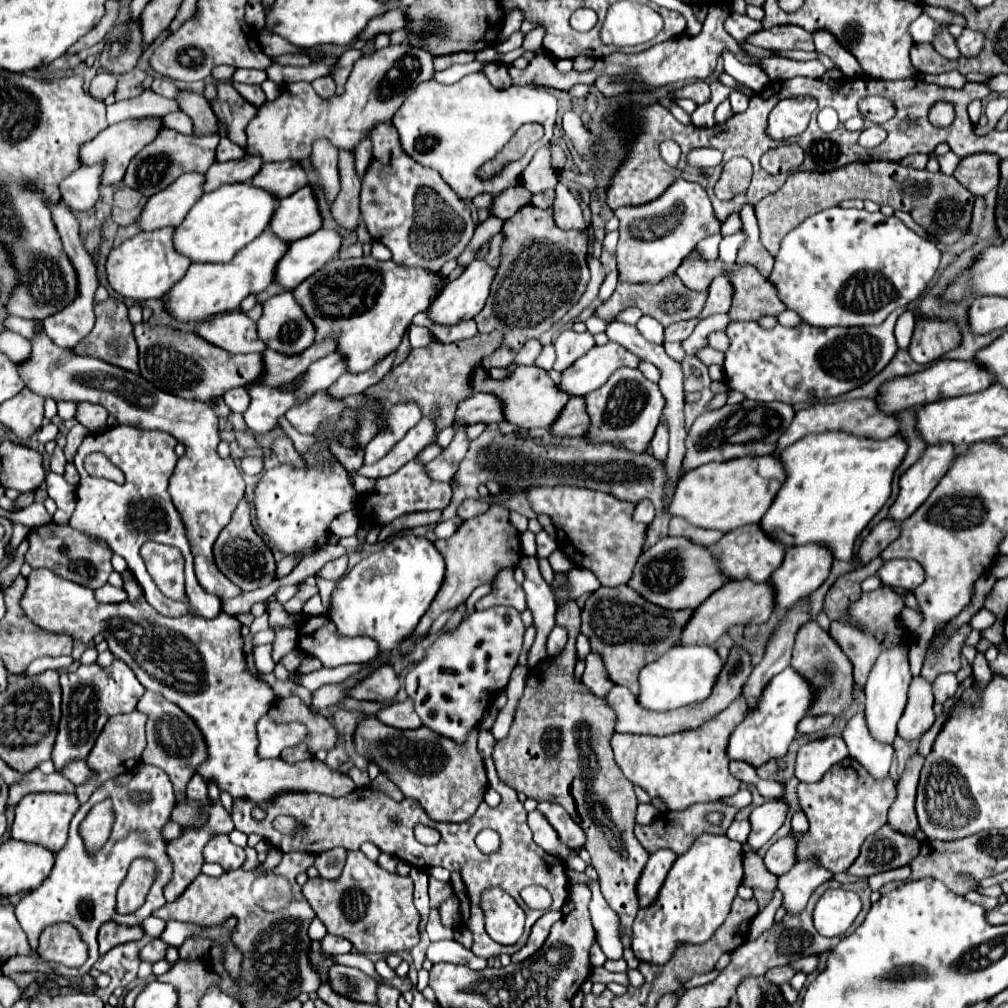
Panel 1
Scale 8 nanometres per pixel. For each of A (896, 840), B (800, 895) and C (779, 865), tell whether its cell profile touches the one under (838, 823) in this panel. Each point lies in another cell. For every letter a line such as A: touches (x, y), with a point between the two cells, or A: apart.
A: touches (861, 845)
B: touches (820, 862)
C: touches (796, 845)

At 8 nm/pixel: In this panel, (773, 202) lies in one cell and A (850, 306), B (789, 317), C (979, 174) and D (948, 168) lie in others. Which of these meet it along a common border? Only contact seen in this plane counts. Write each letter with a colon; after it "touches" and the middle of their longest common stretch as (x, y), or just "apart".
A: touches (800, 223)
B: apart
C: touches (963, 186)
D: touches (945, 173)

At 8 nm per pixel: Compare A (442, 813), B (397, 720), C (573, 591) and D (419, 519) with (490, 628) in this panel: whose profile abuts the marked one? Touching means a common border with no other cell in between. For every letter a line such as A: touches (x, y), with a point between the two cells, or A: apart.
A: touches (447, 736)
B: touches (415, 710)
C: apart
D: apart

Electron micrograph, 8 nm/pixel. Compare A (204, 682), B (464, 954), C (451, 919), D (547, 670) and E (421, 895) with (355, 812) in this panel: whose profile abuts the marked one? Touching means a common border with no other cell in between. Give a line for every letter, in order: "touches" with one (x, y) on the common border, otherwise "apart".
A: touches (310, 791)
B: touches (480, 956)
C: touches (458, 909)
D: touches (499, 777)
E: touches (419, 868)

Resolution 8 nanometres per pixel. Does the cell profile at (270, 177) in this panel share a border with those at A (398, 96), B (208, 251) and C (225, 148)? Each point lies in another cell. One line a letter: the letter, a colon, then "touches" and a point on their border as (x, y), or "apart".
A: touches (282, 159)
B: touches (265, 189)
C: apart

